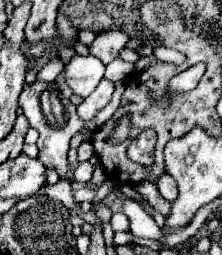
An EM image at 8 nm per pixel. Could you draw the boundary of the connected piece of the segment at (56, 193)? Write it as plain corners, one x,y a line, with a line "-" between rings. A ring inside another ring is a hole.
60,179
55,185
49,185
47,182
46,195
54,200
62,201
63,205
67,207
71,213
71,216
77,216
77,205
72,195
71,183
65,179

